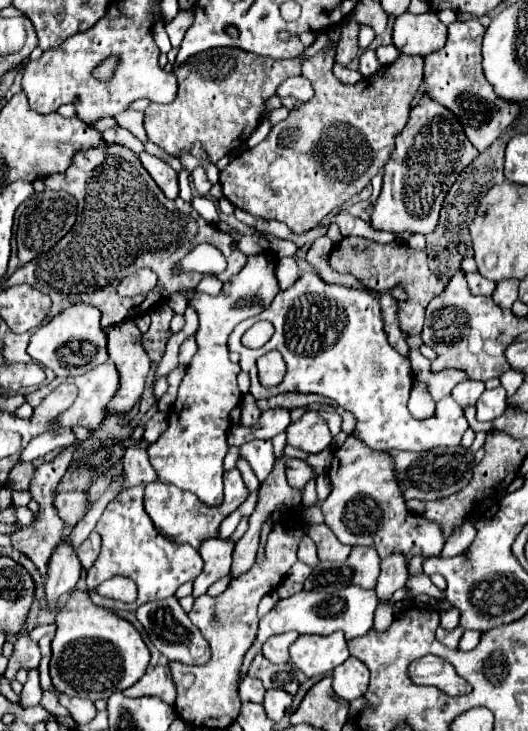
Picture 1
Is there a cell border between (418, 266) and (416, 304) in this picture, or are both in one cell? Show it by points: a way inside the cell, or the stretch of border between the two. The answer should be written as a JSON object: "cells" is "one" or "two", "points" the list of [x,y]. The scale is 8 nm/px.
{"cells":"one","points":[[418,285]]}

